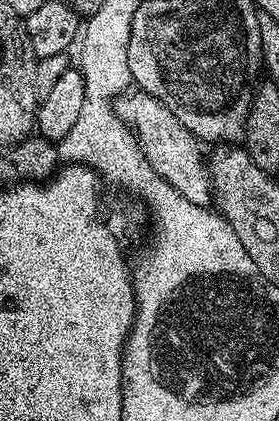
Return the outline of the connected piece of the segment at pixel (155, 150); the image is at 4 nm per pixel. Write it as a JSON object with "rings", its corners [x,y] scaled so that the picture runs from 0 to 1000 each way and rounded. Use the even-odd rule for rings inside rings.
{"rings":[[[462,209],[423,226],[409,259],[416,273],[473,306],[538,399],[552,399],[581,428],[638,447],[638,456],[652,456],[681,485],[746,489],[760,480],[760,420],[746,413],[738,366],[717,359],[720,340],[677,314],[667,295],[652,295],[652,285],[638,285],[638,276],[595,257],[595,247],[520,214]]]}

